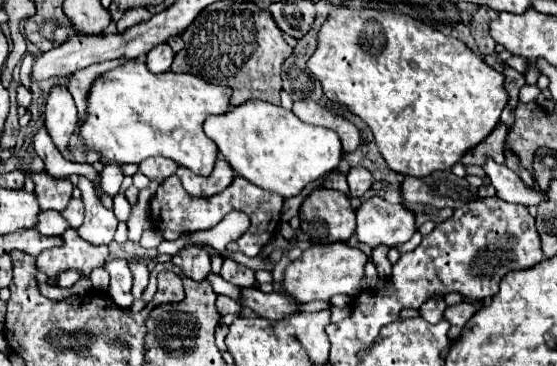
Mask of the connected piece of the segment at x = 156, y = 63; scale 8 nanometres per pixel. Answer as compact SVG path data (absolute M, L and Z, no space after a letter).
M163 43L163 45L159 45L159 47L155 47L153 51L147 53L145 63L147 63L149 71L153 71L153 73L165 73L165 71L169 71L169 67L173 63L173 57L175 57L173 49L167 43Z

